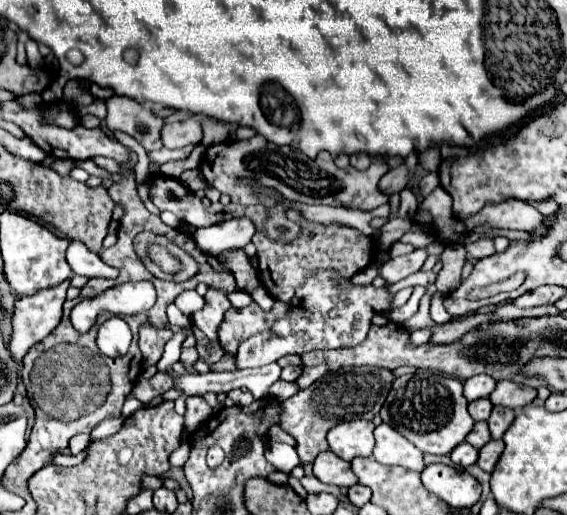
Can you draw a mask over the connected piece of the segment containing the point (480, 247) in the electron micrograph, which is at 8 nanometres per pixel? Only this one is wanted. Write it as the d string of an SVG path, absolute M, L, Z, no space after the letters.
M481 238L481 240L477 240L477 242L469 242L469 244L465 244L465 250L467 250L469 260L473 260L473 262L495 254L493 240L489 240L489 238Z

